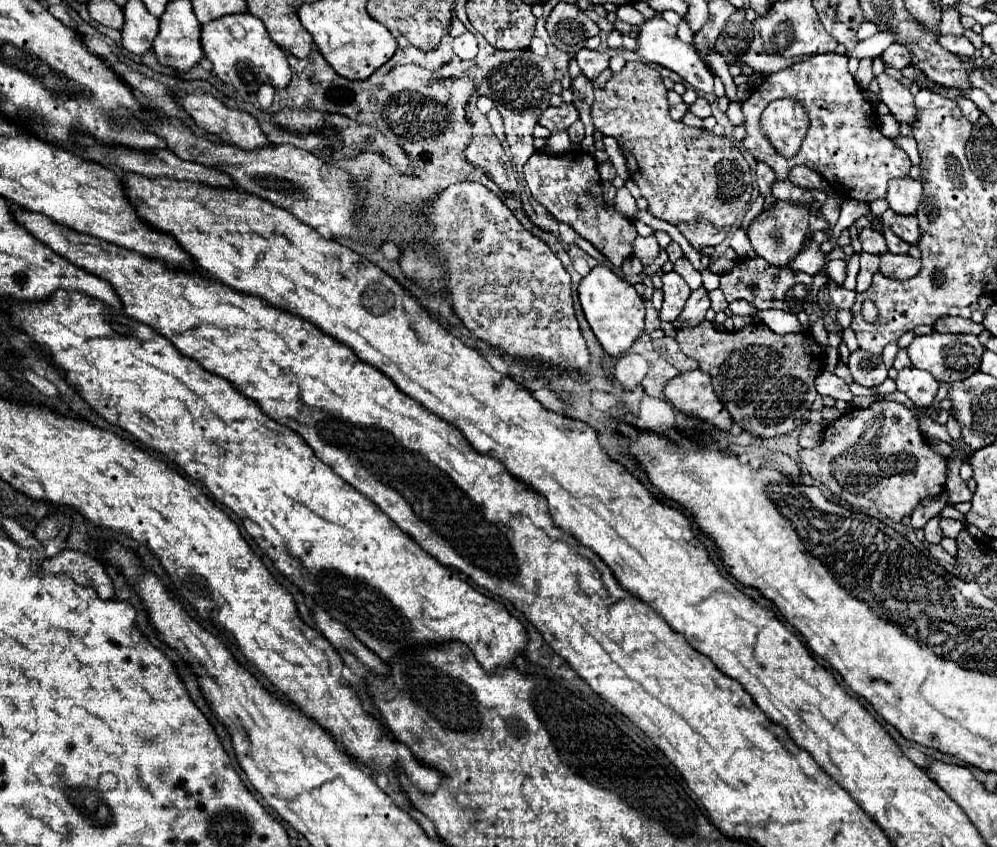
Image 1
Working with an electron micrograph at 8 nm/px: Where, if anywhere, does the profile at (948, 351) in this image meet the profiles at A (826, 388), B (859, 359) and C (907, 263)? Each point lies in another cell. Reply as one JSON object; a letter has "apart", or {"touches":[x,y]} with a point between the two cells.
{"A":"apart","B":"apart","C":"apart"}

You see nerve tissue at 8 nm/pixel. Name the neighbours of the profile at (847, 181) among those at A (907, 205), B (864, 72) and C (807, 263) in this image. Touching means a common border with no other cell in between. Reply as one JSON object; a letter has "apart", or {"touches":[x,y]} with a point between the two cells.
{"A":{"touches":[893,179]},"B":{"touches":[856,83]},"C":"apart"}

